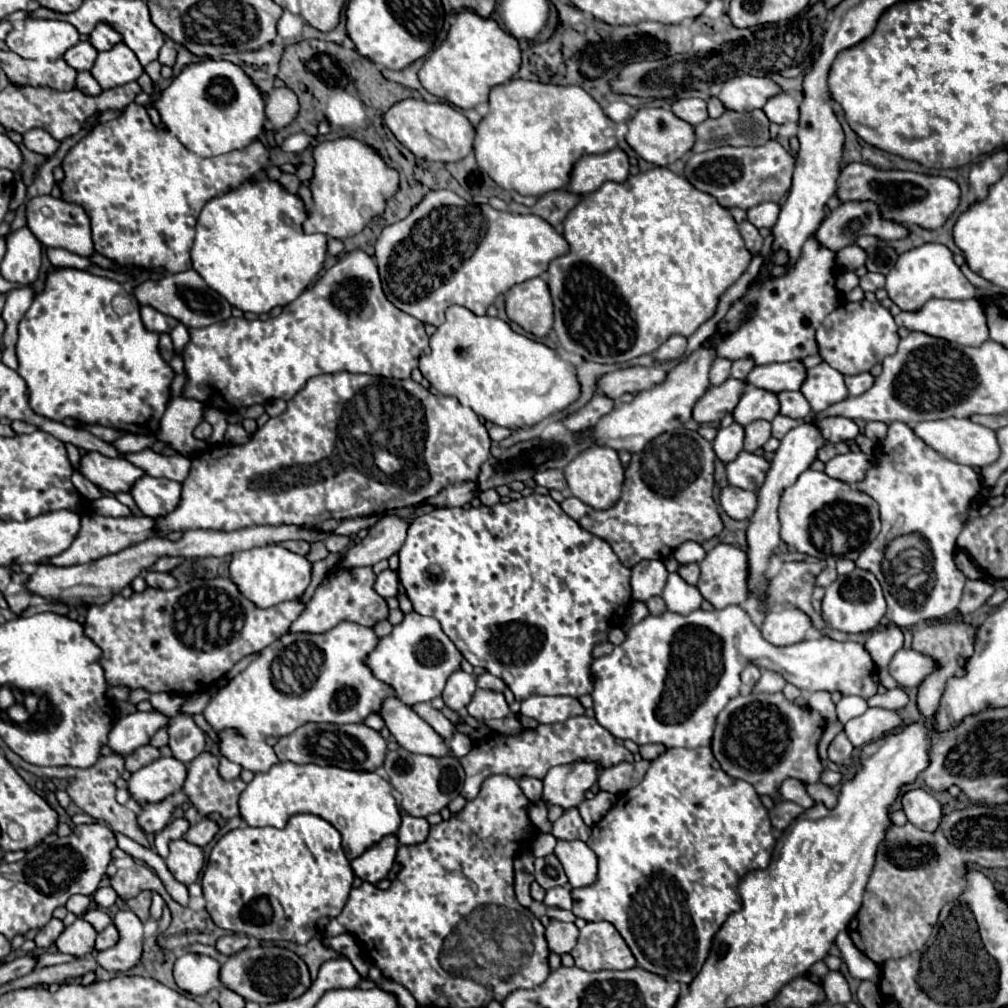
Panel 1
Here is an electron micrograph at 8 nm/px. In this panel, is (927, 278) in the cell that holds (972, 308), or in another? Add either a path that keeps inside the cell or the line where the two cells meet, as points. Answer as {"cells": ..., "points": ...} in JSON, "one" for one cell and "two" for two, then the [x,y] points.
{"cells":"two","points":[[897,311],[917,312],[922,309],[922,306],[929,299],[934,298],[967,300],[975,297]]}

